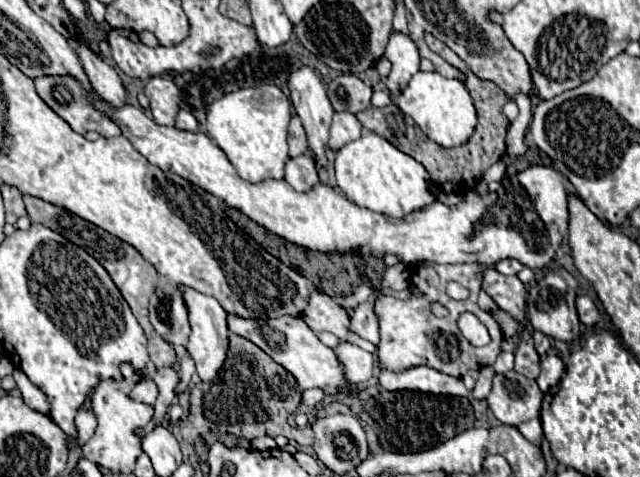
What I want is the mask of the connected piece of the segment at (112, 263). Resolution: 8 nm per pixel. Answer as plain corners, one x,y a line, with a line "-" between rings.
26,195
24,197
24,203
26,203
26,211
28,211
28,217
34,221
34,223
40,223
40,225
46,225
50,229
54,229
56,233
62,233
68,241
72,241
74,245
86,249
86,253
90,253
96,261
102,261
102,267
110,273
112,281
116,283
116,287
120,289
122,297
126,299
126,303
130,305
134,317
138,319
138,323
142,325
146,337
148,337
148,351
150,351
150,357
154,361
154,365
158,369
162,367
174,367
176,365
176,353
172,349
170,343
166,343
162,337
158,337
158,333
154,333
154,327
150,325
148,321
148,299
150,295
154,293
154,287
156,287
156,281
158,281
158,273
156,269
128,243
124,243
122,239
110,235
108,231
80,219
78,215
62,209
62,207
56,207
52,203
46,203
38,197
30,197

